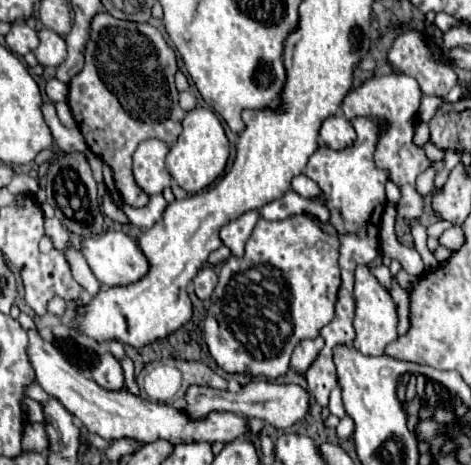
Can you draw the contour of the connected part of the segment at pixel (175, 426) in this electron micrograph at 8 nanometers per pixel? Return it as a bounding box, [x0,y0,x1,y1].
[29,330,249,444]

